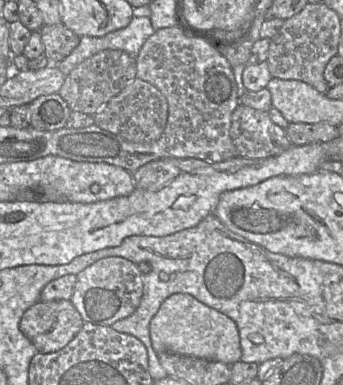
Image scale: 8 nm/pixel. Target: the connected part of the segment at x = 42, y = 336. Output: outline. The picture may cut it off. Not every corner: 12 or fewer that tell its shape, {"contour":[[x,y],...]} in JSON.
{"contour":[[70,300],[32,305],[19,327],[38,352],[64,348],[83,325]]}

